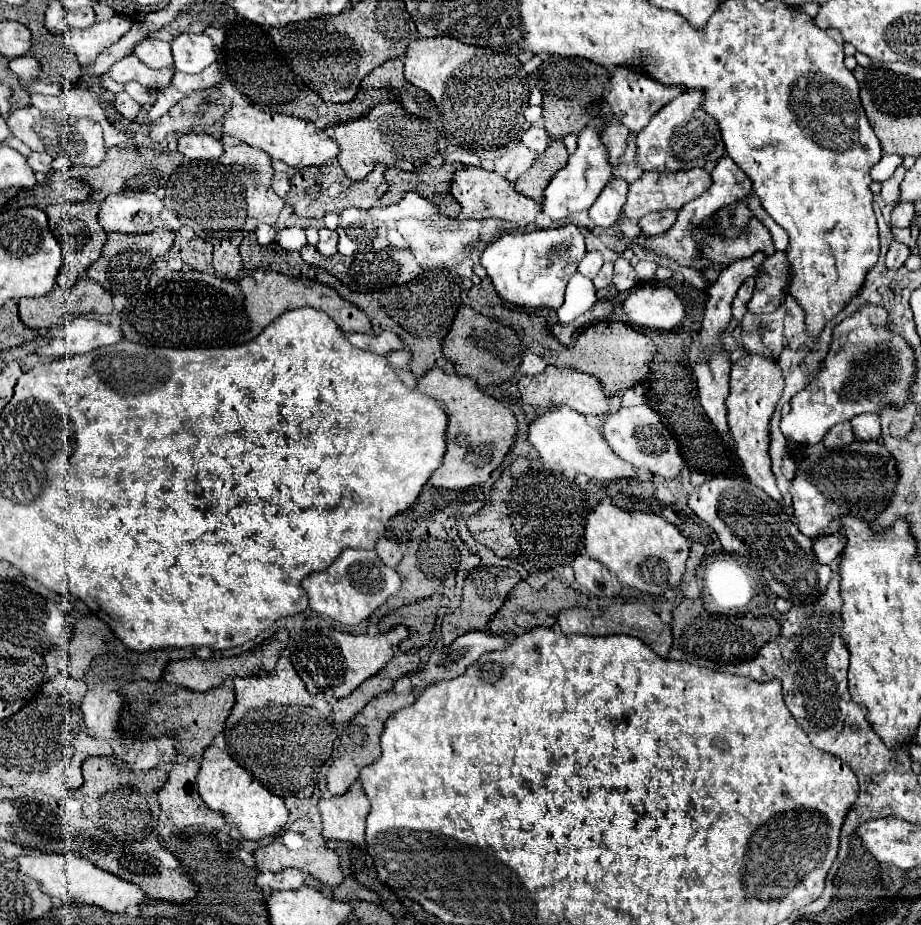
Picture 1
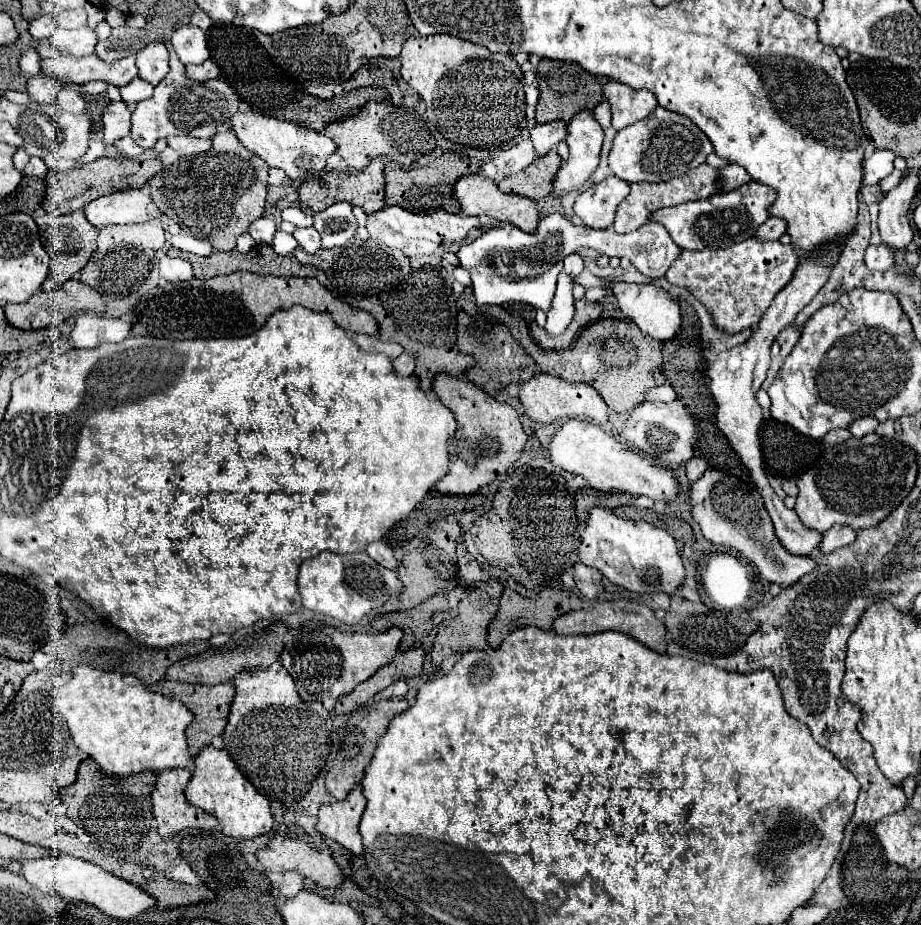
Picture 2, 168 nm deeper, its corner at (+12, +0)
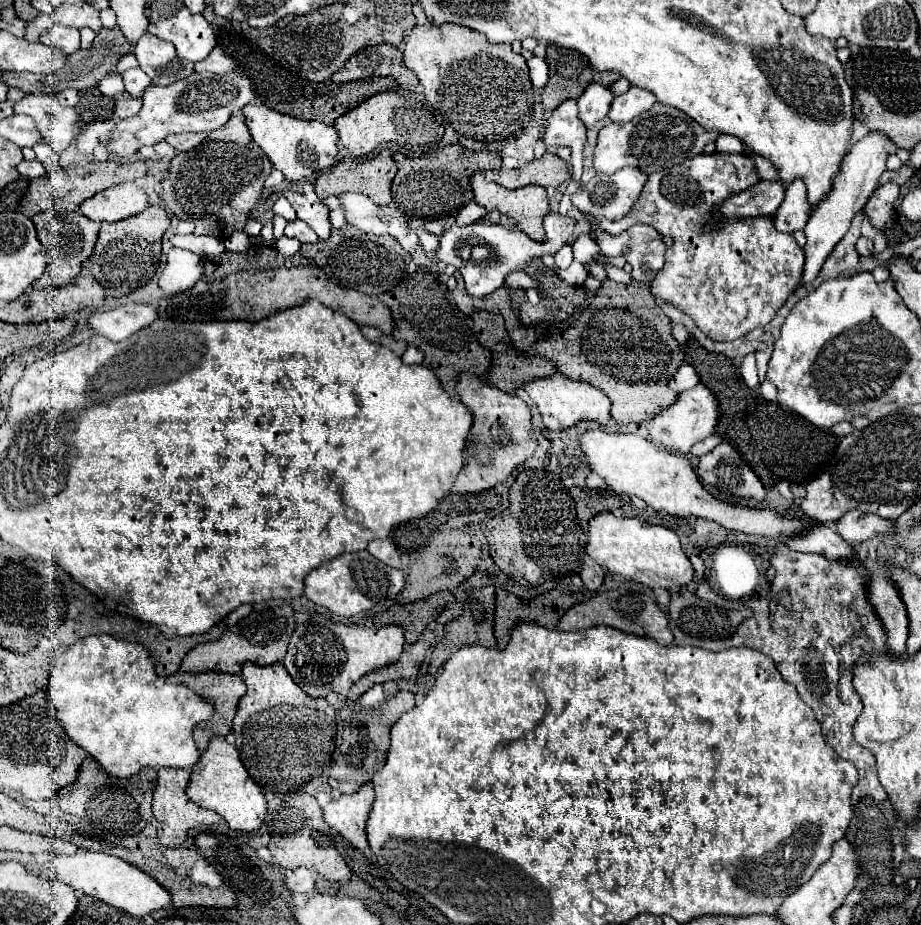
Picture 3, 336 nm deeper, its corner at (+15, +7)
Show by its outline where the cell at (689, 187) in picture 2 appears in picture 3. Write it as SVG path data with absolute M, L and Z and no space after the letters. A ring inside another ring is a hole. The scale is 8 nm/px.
M727 153L697 155L695 159L689 159L689 161L681 163L675 173L653 173L653 175L649 175L649 179L647 179L647 183L645 183L645 187L643 187L643 191L641 191L641 199L637 199L637 203L633 205L633 211L629 211L629 215L625 215L625 219L619 219L619 221L601 221L601 229L605 227L605 231L609 231L609 233L621 233L621 231L629 229L629 227L635 225L635 223L647 223L647 225L655 227L659 233L671 235L673 244L667 247L663 269L661 269L661 271L657 273L657 277L651 281L651 293L657 295L657 297L661 297L661 299L665 299L665 301L669 301L669 303L673 303L673 305L677 305L677 307L681 307L687 315L693 317L693 321L699 325L699 329L701 329L707 337L711 337L713 341L733 341L733 339L739 339L739 337L743 337L745 333L749 333L749 331L753 331L753 329L757 329L757 327L767 325L767 323L773 319L775 311L787 301L787 297L791 295L791 291L799 285L799 279L801 279L801 271L803 271L803 263L805 263L803 249L795 243L795 239L793 239L789 233L777 231L777 229L773 227L773 219L771 219L771 217L731 221L731 223L723 225L721 229L717 229L717 231L713 231L713 233L703 233L703 223L709 219L709 211L711 211L715 205L719 205L719 203L725 201L727 197L731 197L731 195L735 195L735 193L739 193L739 191L743 191L743 189L755 185L757 181L759 181L759 177L757 177L757 173L755 173L755 169L753 169L753 161L751 161L747 155L727 155Z

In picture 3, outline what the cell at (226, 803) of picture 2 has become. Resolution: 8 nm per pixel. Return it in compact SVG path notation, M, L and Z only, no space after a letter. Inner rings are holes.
M213 737L209 741L209 747L205 753L201 753L201 759L191 771L191 779L187 785L187 795L193 803L205 809L213 809L219 813L227 825L235 831L251 831L259 829L263 823L263 817L267 813L267 803L263 799L261 787L253 783L249 773L245 771L239 753L233 745L229 745L223 737Z

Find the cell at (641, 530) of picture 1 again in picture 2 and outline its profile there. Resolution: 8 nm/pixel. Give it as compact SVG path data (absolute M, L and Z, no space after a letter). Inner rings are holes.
M592 510L588 514L584 538L580 540L578 548L578 558L580 562L600 570L610 582L638 594L674 594L686 578L676 540L668 532L648 522L632 522L618 518L608 510Z

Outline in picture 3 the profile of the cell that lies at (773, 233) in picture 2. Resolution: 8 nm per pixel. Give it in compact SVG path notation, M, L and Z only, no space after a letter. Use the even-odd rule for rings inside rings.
M795 179L791 185L787 185L785 201L773 215L775 229L783 231L783 233L799 231L805 227L811 211L813 211L813 207L809 207L809 203L807 203L807 189L801 179Z

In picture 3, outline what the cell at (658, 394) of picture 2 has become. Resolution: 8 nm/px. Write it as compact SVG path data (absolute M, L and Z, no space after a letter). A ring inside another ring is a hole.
M681 365L677 369L677 373L673 375L673 379L669 381L669 389L675 391L675 393L681 393L681 391L687 391L691 389L695 383L699 383L699 377L695 373L695 369L691 365Z

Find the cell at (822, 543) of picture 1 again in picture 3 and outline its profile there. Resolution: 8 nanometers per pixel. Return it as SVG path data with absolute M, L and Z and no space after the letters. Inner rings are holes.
M849 511L835 523L835 527L841 539L845 539L845 543L859 545L875 535L889 533L893 529L893 521L863 511Z

